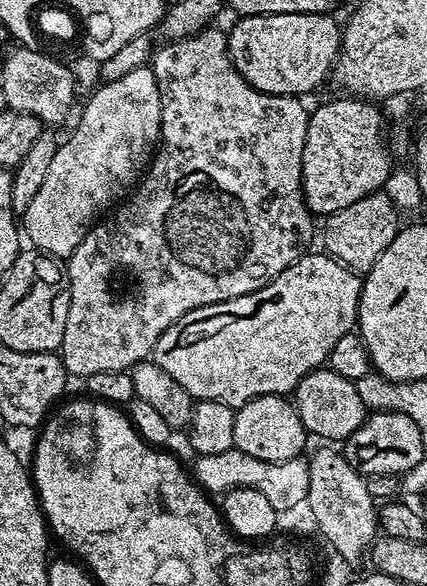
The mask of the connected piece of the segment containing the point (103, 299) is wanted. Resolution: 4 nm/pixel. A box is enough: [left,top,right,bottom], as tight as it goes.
[61,29,316,377]

